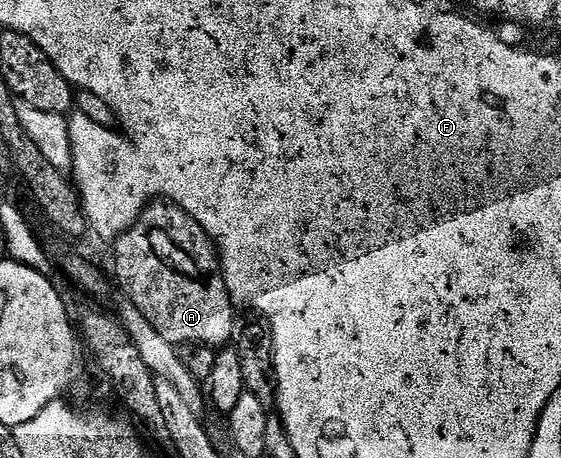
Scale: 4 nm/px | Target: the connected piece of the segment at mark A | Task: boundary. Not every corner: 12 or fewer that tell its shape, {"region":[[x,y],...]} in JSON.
{"region":[[147,207],[114,276],[157,334],[215,350],[236,305],[210,235]]}

